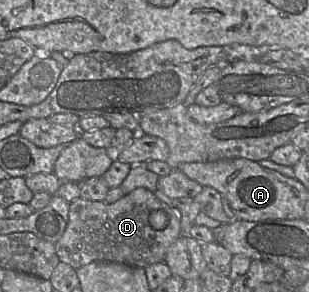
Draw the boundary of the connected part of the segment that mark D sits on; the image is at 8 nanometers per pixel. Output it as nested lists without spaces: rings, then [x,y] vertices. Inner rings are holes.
[[[139,187],[112,204],[81,197],[70,202],[68,223],[62,237],[55,243],[55,249],[59,260],[74,269],[94,261],[145,268],[164,262],[170,246],[180,235],[180,211],[162,202],[155,193]],[[154,210],[163,210],[169,216],[169,223],[162,230],[153,229],[149,223],[149,215]]]

